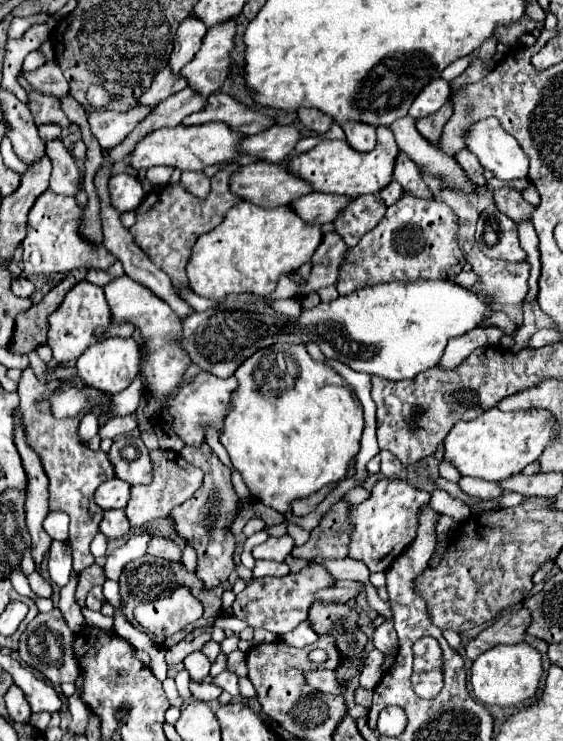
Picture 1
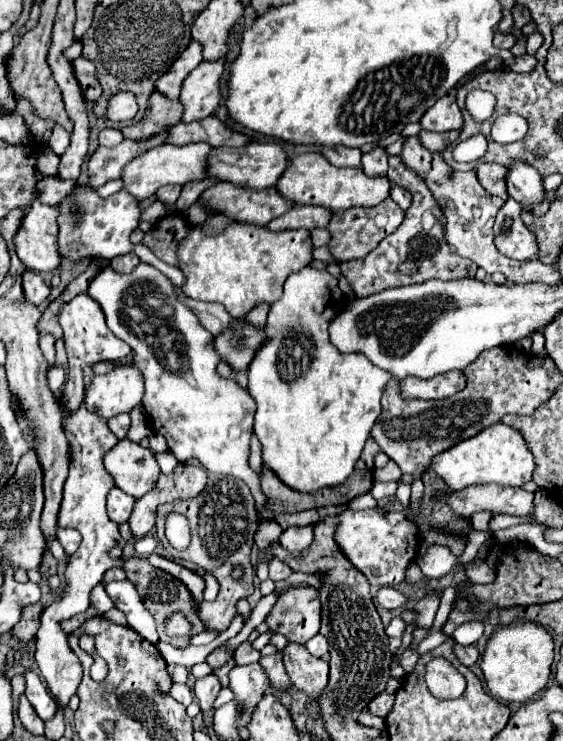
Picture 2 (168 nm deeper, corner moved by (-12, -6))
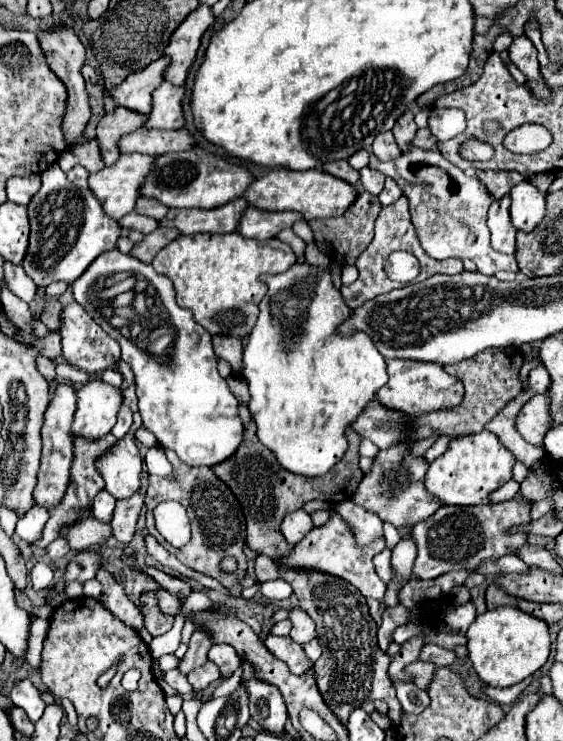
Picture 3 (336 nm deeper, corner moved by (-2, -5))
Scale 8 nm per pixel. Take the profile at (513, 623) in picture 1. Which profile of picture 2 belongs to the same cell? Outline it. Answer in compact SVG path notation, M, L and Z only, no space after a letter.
M456 644L454 654L460 660L460 664L464 664L468 668L480 660L480 652L478 652L476 646L460 646L460 644Z

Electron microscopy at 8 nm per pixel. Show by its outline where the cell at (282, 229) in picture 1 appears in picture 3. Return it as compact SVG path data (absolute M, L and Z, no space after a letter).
M196 233L196 235L178 235L172 243L168 243L152 261L152 267L168 277L176 291L176 301L180 307L186 307L194 313L194 319L208 331L208 333L222 333L222 335L238 335L246 337L258 317L258 303L264 299L268 287L260 281L260 275L278 275L282 271L288 271L296 263L296 255L292 253L292 247L284 241L272 237L268 241L254 241L248 237L242 237L238 233L222 233L222 235L210 235L210 233Z

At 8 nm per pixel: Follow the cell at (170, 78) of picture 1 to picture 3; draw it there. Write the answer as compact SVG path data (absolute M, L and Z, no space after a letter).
M116 107L112 113L102 117L102 121L96 127L96 137L102 143L102 155L106 159L106 165L112 165L120 157L118 139L128 135L130 131L142 129L146 121L146 113L138 113L128 107Z

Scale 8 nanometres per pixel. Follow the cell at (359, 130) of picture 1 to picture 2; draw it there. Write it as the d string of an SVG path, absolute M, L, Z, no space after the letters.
M374 148L372 152L362 156L362 168L366 176L386 176L388 172L388 154L384 148Z

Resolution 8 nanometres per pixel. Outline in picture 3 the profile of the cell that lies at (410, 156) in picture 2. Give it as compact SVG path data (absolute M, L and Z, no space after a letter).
M408 111L406 115L402 115L402 119L398 119L398 123L392 127L392 133L396 137L396 143L400 147L402 153L408 153L412 149L412 141L416 137L416 123L414 123L414 115Z

